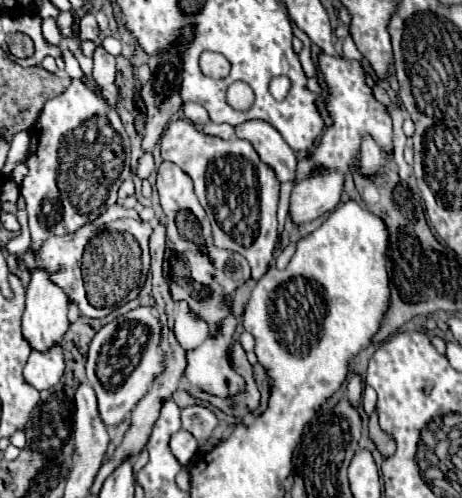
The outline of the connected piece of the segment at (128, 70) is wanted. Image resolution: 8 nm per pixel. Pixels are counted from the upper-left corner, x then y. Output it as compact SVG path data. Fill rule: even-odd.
M117 57L117 79L115 85L119 87L119 105L127 111L133 111L133 91L135 91L135 75L133 67L125 57Z

